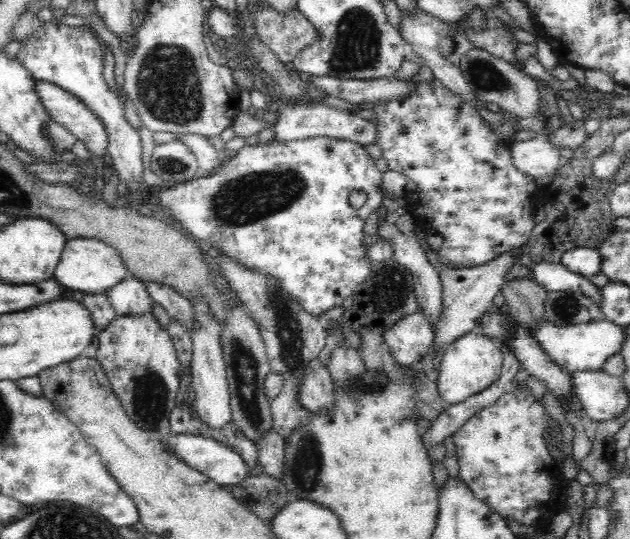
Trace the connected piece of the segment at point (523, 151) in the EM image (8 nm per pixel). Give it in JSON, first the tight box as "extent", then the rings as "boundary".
{"extent":[509,130,562,180],"boundary":[[[544,130],[534,138],[510,143],[509,151],[515,167],[534,180],[552,177],[562,166],[560,149],[548,142]]]}

